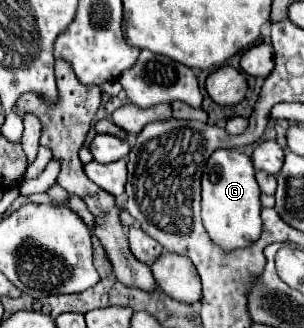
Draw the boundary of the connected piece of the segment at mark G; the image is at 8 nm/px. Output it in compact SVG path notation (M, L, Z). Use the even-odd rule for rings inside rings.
M219 148L211 154L201 178L201 218L211 240L223 250L249 246L261 234L261 190L255 180L251 158L237 150Z

